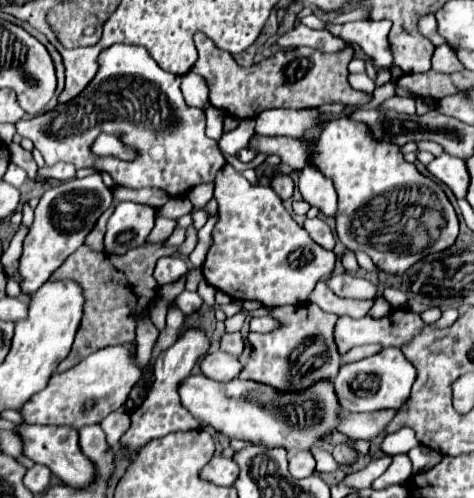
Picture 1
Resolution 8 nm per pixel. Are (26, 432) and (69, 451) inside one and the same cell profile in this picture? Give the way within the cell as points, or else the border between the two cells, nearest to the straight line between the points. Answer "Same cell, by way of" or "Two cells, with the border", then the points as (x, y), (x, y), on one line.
Same cell, by way of (53, 443)

